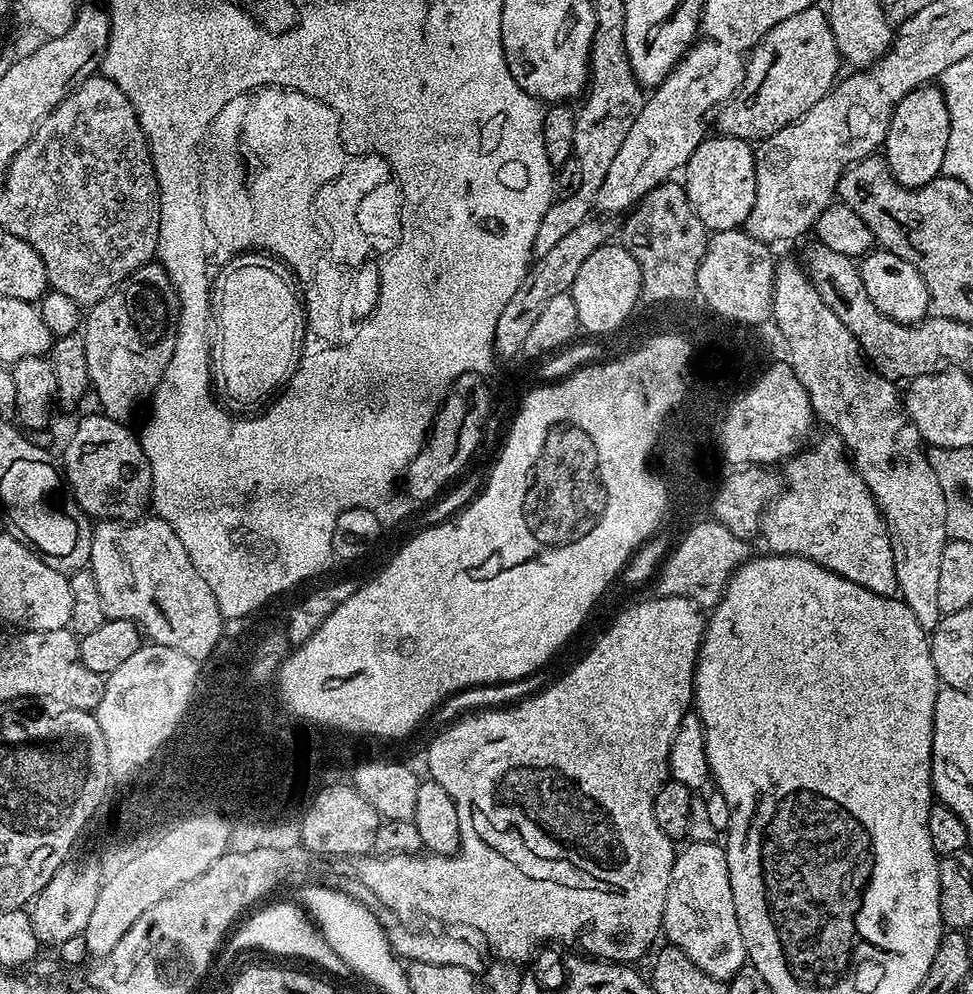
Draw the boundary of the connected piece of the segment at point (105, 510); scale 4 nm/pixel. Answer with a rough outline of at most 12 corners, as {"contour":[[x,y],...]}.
{"contour":[[84,416],[64,479],[93,521],[138,521],[152,502],[140,437]]}

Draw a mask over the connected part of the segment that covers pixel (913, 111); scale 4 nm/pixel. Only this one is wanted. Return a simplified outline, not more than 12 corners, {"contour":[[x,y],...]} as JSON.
{"contour":[[912,88],[882,145],[892,177],[921,188],[944,171],[950,110]]}

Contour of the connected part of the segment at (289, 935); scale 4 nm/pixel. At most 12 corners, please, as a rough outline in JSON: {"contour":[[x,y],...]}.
{"contour":[[294,902],[253,911],[225,941],[232,962],[246,950],[304,958],[347,975],[306,911]]}

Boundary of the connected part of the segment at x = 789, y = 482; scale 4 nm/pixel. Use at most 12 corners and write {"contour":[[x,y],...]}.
{"contour":[[839,436],[783,461],[760,521],[805,556],[895,597],[894,550]]}

